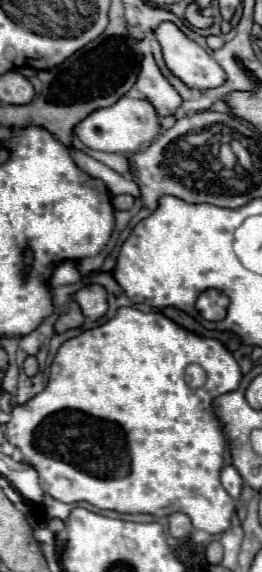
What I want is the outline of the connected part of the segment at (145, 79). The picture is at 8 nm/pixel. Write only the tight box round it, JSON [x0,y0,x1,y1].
[135,55,183,117]

